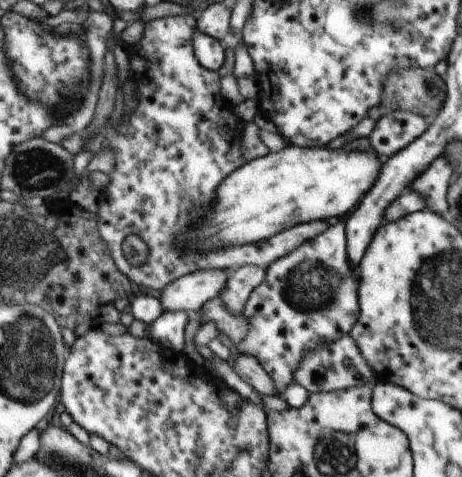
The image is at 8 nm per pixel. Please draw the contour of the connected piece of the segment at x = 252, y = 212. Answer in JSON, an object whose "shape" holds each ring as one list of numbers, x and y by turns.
{"shape":[[353,143,341,150,326,148,308,148,290,145,275,153,245,162,240,168,228,175,216,189,216,206,208,220,204,220,204,228,196,228,196,236,192,240,200,240,208,250,226,247,241,247,270,237,292,228,297,224,313,220,340,219,348,216,354,206,370,188,381,171,380,160,374,150,366,150,366,143]]}

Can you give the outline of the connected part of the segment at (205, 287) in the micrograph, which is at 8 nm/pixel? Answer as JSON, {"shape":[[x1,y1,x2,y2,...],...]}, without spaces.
{"shape":[[200,269,181,276,162,290,160,300,166,311,200,311,226,286,228,275,222,269]]}

